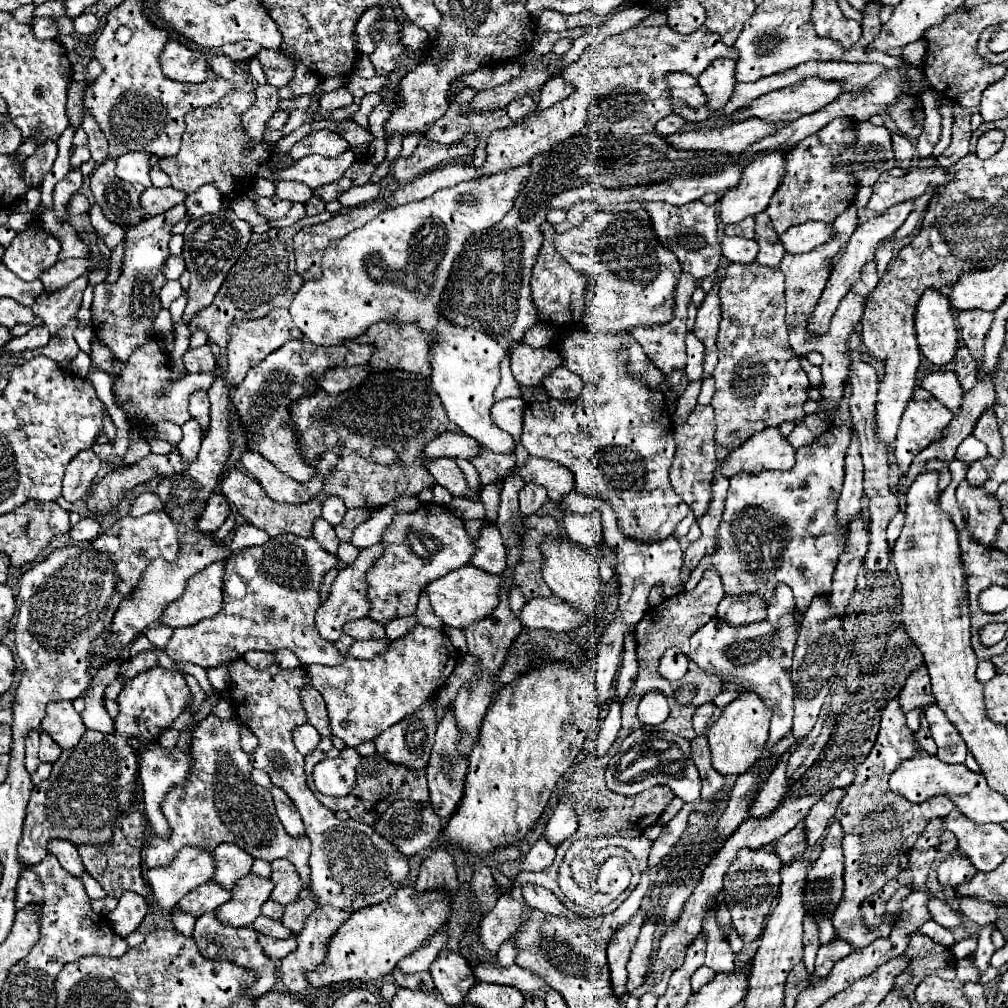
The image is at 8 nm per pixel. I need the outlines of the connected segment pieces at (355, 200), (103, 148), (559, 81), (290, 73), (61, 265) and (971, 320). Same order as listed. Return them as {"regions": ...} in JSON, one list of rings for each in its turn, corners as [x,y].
{"regions":[[[[366,183],[366,185],[360,185],[360,187],[352,187],[350,191],[342,193],[338,197],[338,201],[344,205],[344,207],[354,207],[354,205],[362,205],[362,203],[368,203],[372,199],[376,199],[380,193],[380,185],[378,183]]],[[[88,111],[84,113],[84,123],[82,123],[82,129],[86,131],[88,135],[88,147],[90,147],[90,153],[92,153],[92,159],[96,163],[102,163],[106,157],[108,157],[108,143],[106,143],[106,137],[104,133],[100,131],[98,123],[88,115]]],[[[552,77],[552,81],[544,83],[544,89],[540,89],[540,99],[538,99],[538,109],[548,109],[556,101],[560,101],[560,89],[570,87],[562,77]]],[[[262,49],[258,57],[270,85],[276,85],[280,89],[294,77],[294,65],[280,49]]],[[[64,259],[64,261],[56,261],[56,265],[52,265],[48,271],[44,271],[40,275],[40,281],[42,281],[46,293],[56,293],[56,291],[68,287],[82,273],[90,271],[90,267],[94,267],[92,259]]],[[[960,313],[958,315],[958,327],[960,327],[960,337],[964,345],[970,349],[972,357],[976,359],[978,367],[982,365],[984,357],[984,337],[990,331],[990,325],[994,321],[994,313]]]]}

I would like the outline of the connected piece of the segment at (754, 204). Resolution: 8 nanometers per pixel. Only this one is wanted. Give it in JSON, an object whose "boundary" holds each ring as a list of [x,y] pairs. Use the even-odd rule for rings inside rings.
{"boundary":[[[774,151],[774,153],[762,153],[760,157],[756,157],[752,163],[748,163],[748,167],[744,169],[736,189],[730,189],[724,193],[724,197],[720,199],[720,221],[724,225],[730,223],[738,223],[750,215],[758,215],[760,211],[766,211],[770,197],[774,195],[776,187],[780,185],[782,177],[784,177],[784,153]]]}

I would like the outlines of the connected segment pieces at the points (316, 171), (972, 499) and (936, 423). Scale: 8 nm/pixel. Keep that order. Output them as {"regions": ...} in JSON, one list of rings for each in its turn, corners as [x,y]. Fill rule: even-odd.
{"regions":[[[[352,147],[346,149],[346,153],[342,153],[336,159],[328,159],[328,157],[320,157],[320,155],[308,155],[304,159],[298,159],[292,167],[282,169],[274,179],[276,181],[300,181],[306,183],[308,187],[316,189],[322,187],[330,181],[336,181],[342,177],[342,173],[352,165],[354,161],[354,151]]],[[[962,481],[956,489],[956,499],[962,513],[966,513],[968,529],[974,539],[982,545],[992,545],[1004,523],[996,495],[984,493],[984,489],[976,489],[968,481]]],[[[916,389],[916,391],[922,391],[922,399],[912,399],[902,415],[902,423],[900,423],[900,429],[898,429],[898,437],[896,437],[896,461],[898,461],[898,467],[902,473],[908,471],[912,459],[922,451],[926,449],[930,443],[938,441],[942,437],[942,431],[948,427],[948,423],[952,421],[952,413],[940,403],[936,401],[936,397],[932,397],[932,393],[928,393],[926,389]]]]}

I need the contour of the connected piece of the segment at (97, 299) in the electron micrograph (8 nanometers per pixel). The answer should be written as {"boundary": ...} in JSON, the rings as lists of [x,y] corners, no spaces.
{"boundary":[[[176,205],[170,211],[150,217],[142,221],[136,227],[130,227],[126,231],[126,251],[124,251],[124,265],[122,275],[116,283],[102,283],[94,287],[94,299],[92,299],[92,329],[98,341],[104,341],[112,349],[114,359],[128,361],[128,357],[148,341],[148,337],[154,337],[156,331],[152,327],[158,311],[160,311],[160,289],[164,285],[162,267],[168,259],[168,241],[170,241],[170,229],[174,223],[186,219],[186,207]]]}

